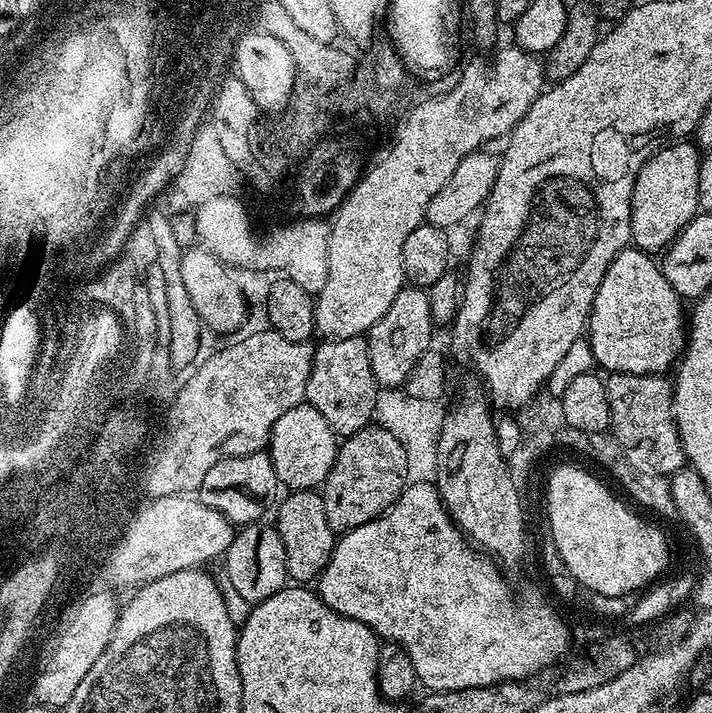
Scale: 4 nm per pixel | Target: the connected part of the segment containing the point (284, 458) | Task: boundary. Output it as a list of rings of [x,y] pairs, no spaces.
[[[307,402],[294,406],[272,427],[270,455],[277,481],[288,490],[316,490],[324,483],[336,461],[338,437],[329,422]]]

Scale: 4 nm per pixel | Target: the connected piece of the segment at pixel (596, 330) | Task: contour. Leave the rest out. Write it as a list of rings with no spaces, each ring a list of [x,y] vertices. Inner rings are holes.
[[[622,250],[610,262],[610,266],[606,270],[606,274],[602,278],[602,282],[598,286],[598,290],[594,294],[594,302],[592,308],[588,312],[588,323],[586,325],[586,340],[588,336],[588,344],[592,347],[592,356],[605,368],[605,373],[611,374],[614,372],[625,372],[626,374],[634,374],[635,376],[655,376],[657,374],[667,373],[667,368],[671,369],[673,365],[681,358],[681,353],[685,349],[686,343],[686,308],[682,305],[682,298],[676,292],[674,286],[670,286],[670,282],[666,282],[661,265],[656,264],[651,255],[643,250]]]

